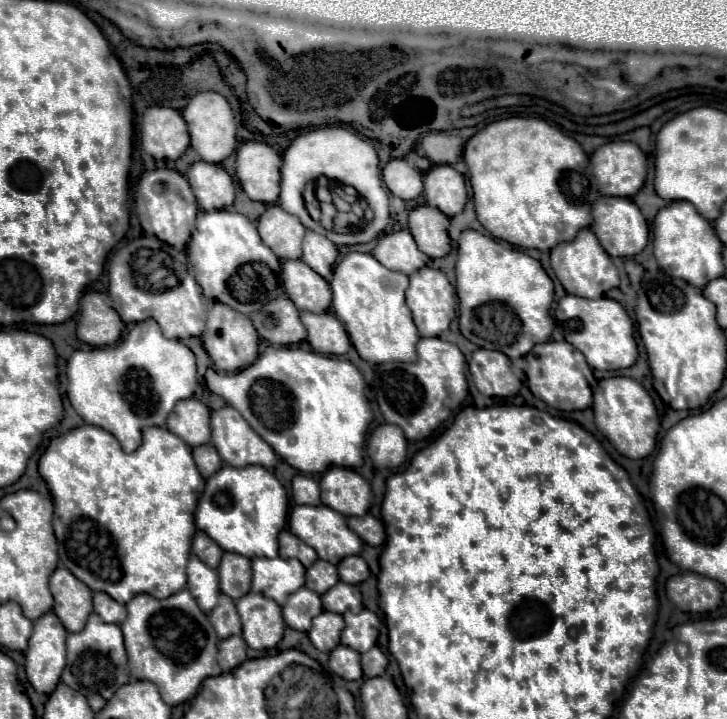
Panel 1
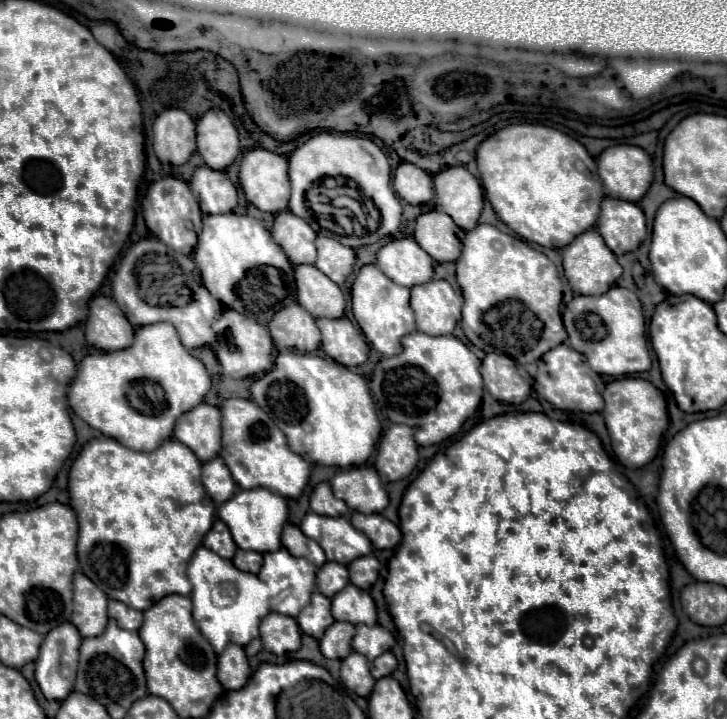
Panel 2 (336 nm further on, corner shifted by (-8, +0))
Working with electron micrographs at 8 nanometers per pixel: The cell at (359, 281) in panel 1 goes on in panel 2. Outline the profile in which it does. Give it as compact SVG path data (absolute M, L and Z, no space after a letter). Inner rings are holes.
M364 264L352 284L352 312L366 340L384 356L400 354L400 338L414 332L414 312L410 308L410 290L392 282L376 264Z

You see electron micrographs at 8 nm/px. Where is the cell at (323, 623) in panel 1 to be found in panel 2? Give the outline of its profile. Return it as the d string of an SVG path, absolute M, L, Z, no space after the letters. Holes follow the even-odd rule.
M334 622L320 640L320 650L326 658L344 658L352 652L352 638L356 630L348 622Z

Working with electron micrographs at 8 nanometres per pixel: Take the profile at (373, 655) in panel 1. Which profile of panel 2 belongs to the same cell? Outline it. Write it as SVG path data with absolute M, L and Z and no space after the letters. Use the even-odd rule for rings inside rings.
M384 652L382 656L378 656L374 662L372 662L372 676L378 680L378 678L384 678L384 676L390 676L396 668L396 658L392 652Z

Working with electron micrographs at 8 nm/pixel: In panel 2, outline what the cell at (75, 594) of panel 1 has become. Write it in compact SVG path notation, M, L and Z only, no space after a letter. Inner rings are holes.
M82 572L74 574L74 614L72 624L78 632L86 636L98 636L104 632L108 614L106 614L108 596Z

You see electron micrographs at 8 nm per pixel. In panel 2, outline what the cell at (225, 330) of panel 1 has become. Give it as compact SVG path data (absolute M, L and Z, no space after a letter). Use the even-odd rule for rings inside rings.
M226 308L222 316L212 324L212 330L218 336L218 350L216 356L222 364L222 372L232 378L248 378L248 376L260 376L272 368L272 338L268 334L268 328L260 322L240 316L240 312L232 312Z

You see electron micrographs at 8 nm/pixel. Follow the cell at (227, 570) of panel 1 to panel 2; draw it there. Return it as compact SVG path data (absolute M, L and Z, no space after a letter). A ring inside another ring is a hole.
M238 550L232 558L234 566L242 572L252 572L258 574L262 568L262 554L260 552L248 552L248 550Z

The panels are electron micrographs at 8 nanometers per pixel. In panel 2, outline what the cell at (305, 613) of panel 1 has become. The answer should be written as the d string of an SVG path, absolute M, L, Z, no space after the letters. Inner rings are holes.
M314 592L310 598L310 604L300 610L296 620L304 634L320 640L324 630L334 622L334 616L330 612L330 598L326 598L320 592Z

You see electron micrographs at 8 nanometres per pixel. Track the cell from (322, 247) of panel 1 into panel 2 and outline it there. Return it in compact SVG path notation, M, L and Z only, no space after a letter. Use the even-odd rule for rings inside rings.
M326 236L316 238L316 248L318 248L316 268L320 268L332 282L342 286L356 262L354 250Z

